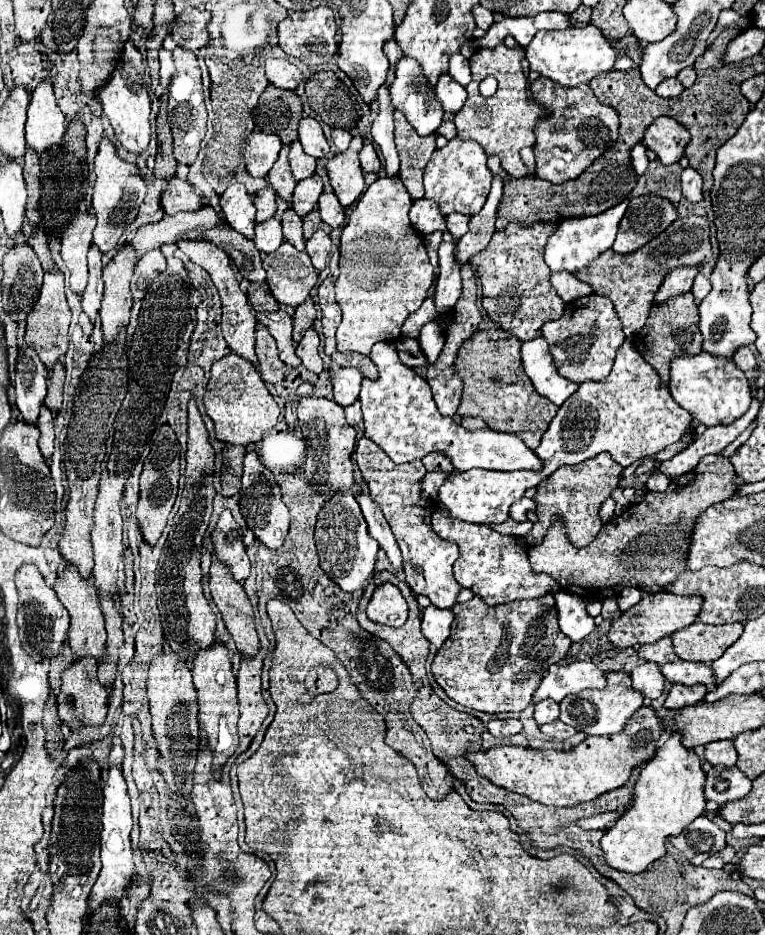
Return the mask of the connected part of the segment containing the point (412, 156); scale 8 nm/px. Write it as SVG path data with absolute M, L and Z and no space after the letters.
M395 111L395 145L401 159L399 177L409 191L411 199L423 197L423 169L435 151L435 135L419 137L417 131L407 123L403 113Z

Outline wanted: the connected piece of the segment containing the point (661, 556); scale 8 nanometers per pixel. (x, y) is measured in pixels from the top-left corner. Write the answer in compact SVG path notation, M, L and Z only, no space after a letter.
M705 455L697 463L697 467L693 467L693 471L687 477L689 477L687 481L685 479L671 481L669 489L663 491L663 493L657 493L657 491L651 493L649 491L641 503L629 505L629 509L623 511L623 515L613 515L601 527L601 531L593 539L593 543L583 547L583 549L575 549L567 541L565 529L557 521L553 527L549 527L549 531L547 531L541 545L535 545L535 547L527 549L531 567L537 573L551 575L563 591L579 595L585 601L615 599L621 593L623 587L635 587L635 589L641 589L641 591L643 591L643 587L661 587L661 589L665 589L671 581L675 581L683 573L683 569L687 569L687 547L691 545L691 535L693 535L693 527L697 523L697 517L707 507L733 497L737 493L737 487L739 487L735 483L733 465L731 465L729 457L723 457L723 455Z

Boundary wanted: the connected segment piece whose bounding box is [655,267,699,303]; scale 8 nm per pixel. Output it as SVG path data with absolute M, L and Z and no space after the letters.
M677 267L675 271L671 271L671 275L667 275L663 285L655 293L655 303L665 303L665 299L673 299L689 293L697 273L699 271L695 267Z

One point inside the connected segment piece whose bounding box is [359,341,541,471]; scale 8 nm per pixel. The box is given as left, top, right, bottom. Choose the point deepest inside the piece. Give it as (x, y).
(400, 415)

